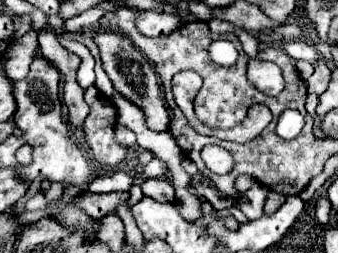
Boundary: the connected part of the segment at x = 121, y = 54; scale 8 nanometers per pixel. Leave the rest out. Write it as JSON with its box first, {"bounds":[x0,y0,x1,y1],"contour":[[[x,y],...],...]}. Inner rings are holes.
{"bounds":[94,30,170,132],"contour":[[[96,30],[94,32],[94,42],[100,50],[100,58],[102,58],[102,68],[108,74],[108,78],[112,80],[114,88],[120,94],[126,94],[126,98],[130,98],[130,102],[138,102],[138,106],[142,106],[144,114],[146,114],[146,124],[150,126],[150,130],[154,132],[166,132],[168,124],[170,124],[170,116],[168,110],[160,98],[160,86],[158,86],[158,76],[154,74],[152,66],[148,64],[146,56],[132,44],[130,38],[126,38],[120,32],[112,32],[112,30]]]}

